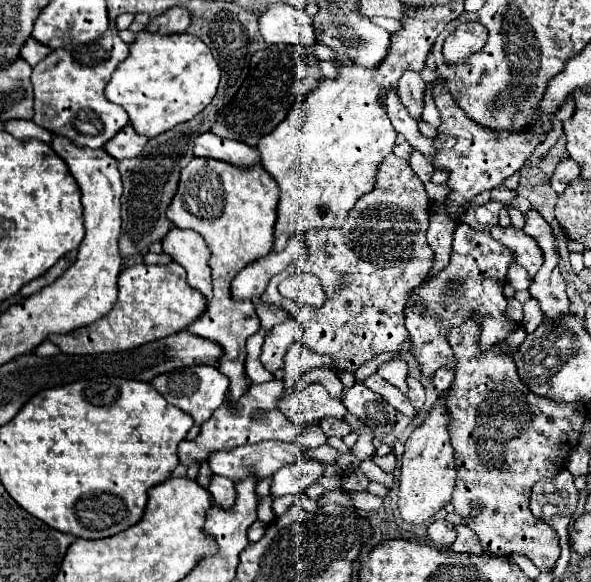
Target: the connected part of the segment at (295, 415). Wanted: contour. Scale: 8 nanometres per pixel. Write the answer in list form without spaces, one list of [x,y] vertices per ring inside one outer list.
[[[308,384],[302,391],[295,391],[278,402],[284,414],[298,426],[320,422],[324,416],[344,418],[348,410],[338,398],[332,398],[322,384]]]

